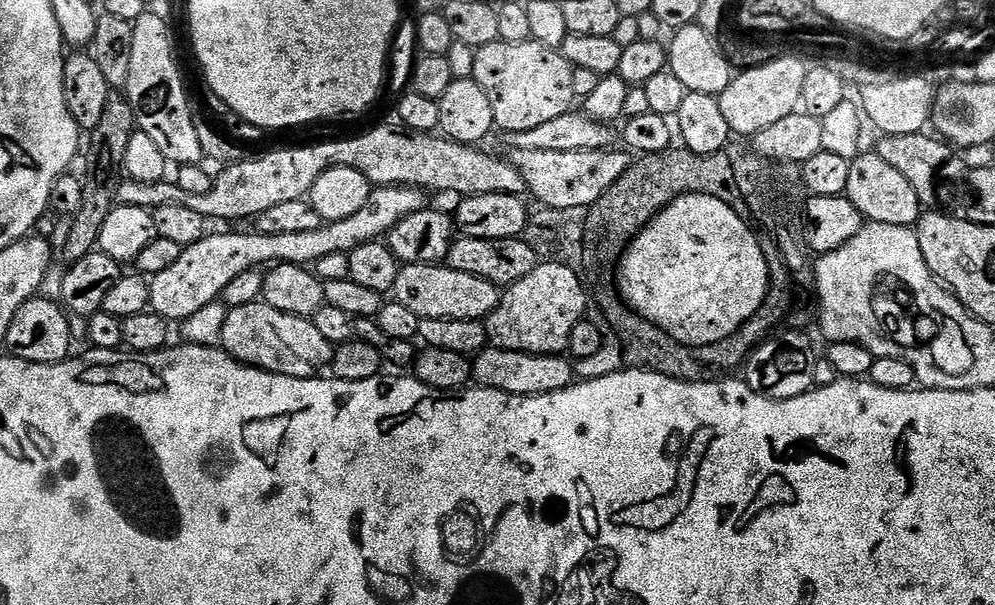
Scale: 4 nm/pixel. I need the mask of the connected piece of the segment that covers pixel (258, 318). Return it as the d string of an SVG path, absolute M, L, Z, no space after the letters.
M263 302L238 306L227 313L219 347L239 364L299 380L319 377L320 371L331 365L334 351L334 345L322 338L311 318L282 314L282 310Z

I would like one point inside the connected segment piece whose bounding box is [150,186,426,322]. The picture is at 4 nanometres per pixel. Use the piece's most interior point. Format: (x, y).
(204, 269)

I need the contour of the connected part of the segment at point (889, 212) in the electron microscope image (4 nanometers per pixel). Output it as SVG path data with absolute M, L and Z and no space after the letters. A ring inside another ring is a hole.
M874 150L861 151L851 162L844 195L854 202L854 210L861 212L865 221L874 224L912 228L922 215L922 205L910 181Z

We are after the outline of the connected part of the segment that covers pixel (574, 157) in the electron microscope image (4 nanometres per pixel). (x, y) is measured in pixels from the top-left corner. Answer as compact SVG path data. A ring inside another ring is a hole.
M514 148L511 149L510 159L522 174L528 192L535 199L559 211L569 210L570 207L589 209L633 164L633 157L627 151L624 151L625 153L616 151L612 148L598 150L518 150Z

